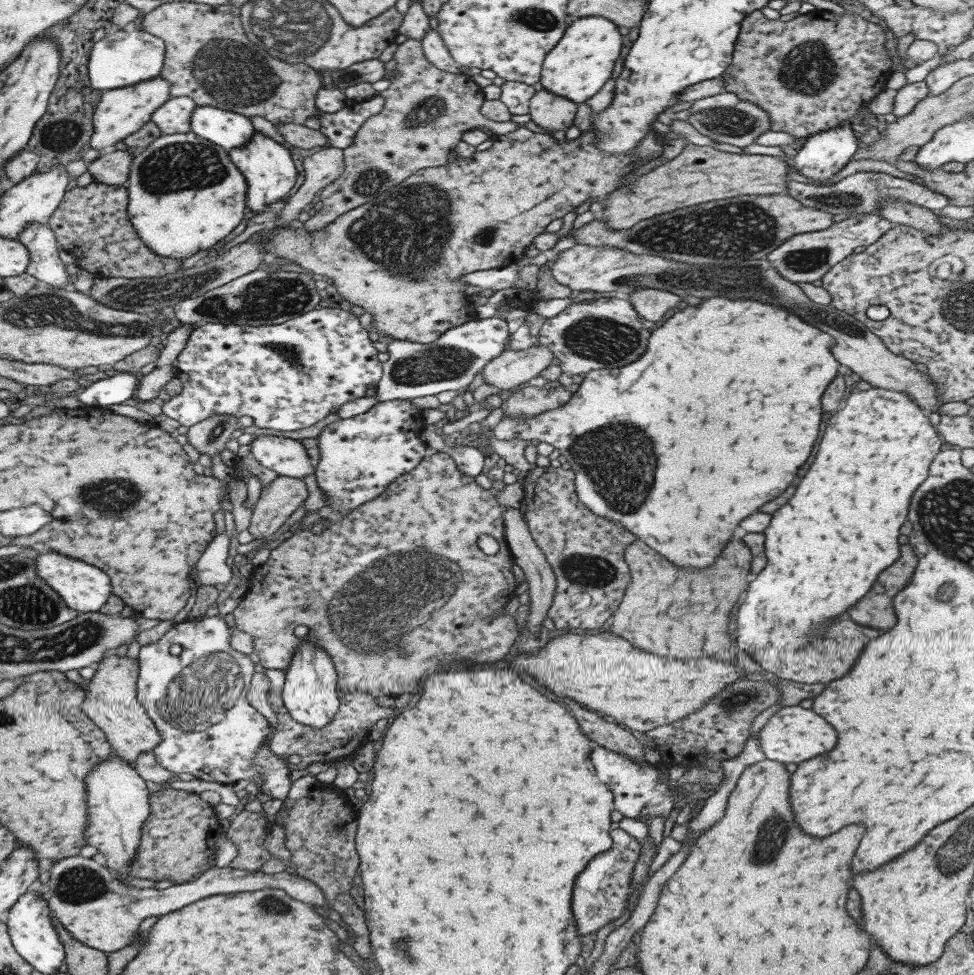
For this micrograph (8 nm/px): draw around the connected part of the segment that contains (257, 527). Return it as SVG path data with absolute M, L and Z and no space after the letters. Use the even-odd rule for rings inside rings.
M279 475L269 486L262 486L251 508L248 532L253 538L275 534L285 519L307 498L305 482Z

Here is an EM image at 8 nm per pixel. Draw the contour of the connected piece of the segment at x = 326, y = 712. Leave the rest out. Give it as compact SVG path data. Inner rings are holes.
M303 640L301 644L297 644L291 662L284 672L284 682L280 692L282 703L289 716L295 722L305 724L309 728L327 726L339 706L340 694L336 686L336 672L329 654L323 648L315 646L311 640Z

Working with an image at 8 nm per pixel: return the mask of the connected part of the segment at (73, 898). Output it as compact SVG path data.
M79 855L51 863L44 894L47 896L46 904L50 914L53 914L53 917L71 933L71 936L75 937L75 940L105 954L115 954L131 943L131 938L138 930L140 922L147 917L160 917L206 896L247 892L247 890L251 892L251 890L269 887L281 889L287 896L309 906L316 905L323 909L326 907L327 902L320 888L296 876L289 869L279 874L263 874L260 871L246 872L229 866L222 868L214 866L192 881L174 884L165 890L155 890L126 886L118 882L116 876L105 865L97 864L92 858L82 858Z

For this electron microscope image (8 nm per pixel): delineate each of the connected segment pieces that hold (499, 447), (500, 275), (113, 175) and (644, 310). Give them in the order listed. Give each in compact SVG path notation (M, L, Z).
M491 431L487 432L487 434L483 434L483 437L485 437L485 441L489 443L489 448L491 448L495 454L503 458L507 465L519 471L517 476L519 483L521 483L521 478L525 477L533 468L536 468L534 464L528 464L528 462L523 459L525 446L529 446L529 444L537 445L538 442L536 440L521 440L519 438L497 440Z
M516 264L502 265L501 267L477 270L477 272L469 272L463 274L459 281L463 281L465 285L478 286L482 289L490 288L491 290L501 290L515 286L517 282L518 267Z
M135 148L105 152L91 161L86 171L91 174L92 182L109 186L124 186L129 174L129 163L136 152Z
M637 288L628 294L629 303L635 312L643 319L657 322L679 304L679 296L657 288Z

